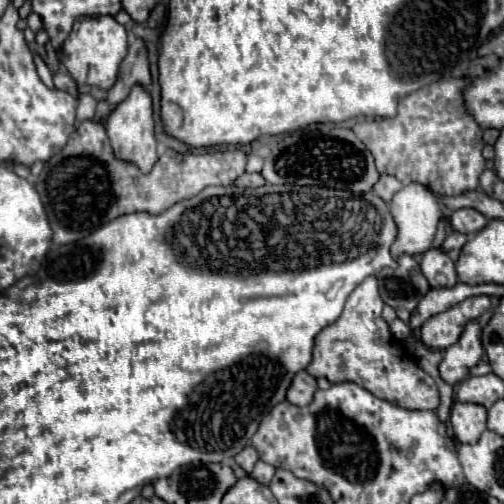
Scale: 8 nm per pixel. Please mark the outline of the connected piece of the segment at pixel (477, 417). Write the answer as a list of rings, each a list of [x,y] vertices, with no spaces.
[[[454,402],[450,422],[458,442],[474,444],[486,430],[486,408],[482,408],[480,404]]]

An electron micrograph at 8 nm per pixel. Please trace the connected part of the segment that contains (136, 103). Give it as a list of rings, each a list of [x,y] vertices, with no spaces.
[[[134,86],[130,96],[118,104],[118,108],[108,116],[106,120],[106,132],[114,150],[114,156],[122,162],[134,164],[140,168],[142,174],[148,174],[152,170],[152,166],[156,164],[158,156],[156,156],[156,138],[154,138],[154,120],[152,120],[152,98],[144,92],[142,86]]]

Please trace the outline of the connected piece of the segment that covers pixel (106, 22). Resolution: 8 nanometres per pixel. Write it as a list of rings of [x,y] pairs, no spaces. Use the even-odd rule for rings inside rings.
[[[112,16],[80,18],[74,22],[70,36],[64,40],[60,48],[60,64],[78,84],[98,86],[102,90],[108,90],[114,86],[118,78],[118,66],[124,60],[126,52],[128,52],[126,30]]]

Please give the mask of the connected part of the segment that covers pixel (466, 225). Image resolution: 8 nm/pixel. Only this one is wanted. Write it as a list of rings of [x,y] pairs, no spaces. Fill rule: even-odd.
[[[472,208],[456,210],[450,216],[450,228],[460,234],[474,234],[474,232],[482,230],[486,224],[488,224],[488,220],[478,210],[472,210]]]

